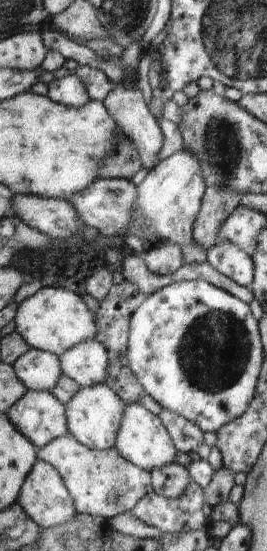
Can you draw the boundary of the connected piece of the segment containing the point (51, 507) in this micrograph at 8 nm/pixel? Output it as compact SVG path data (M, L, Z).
M37 458L35 465L21 488L21 494L18 497L18 504L23 508L27 517L33 520L40 529L61 526L69 523L69 520L76 516L75 502L64 484L63 478L51 464L47 464L40 458Z

